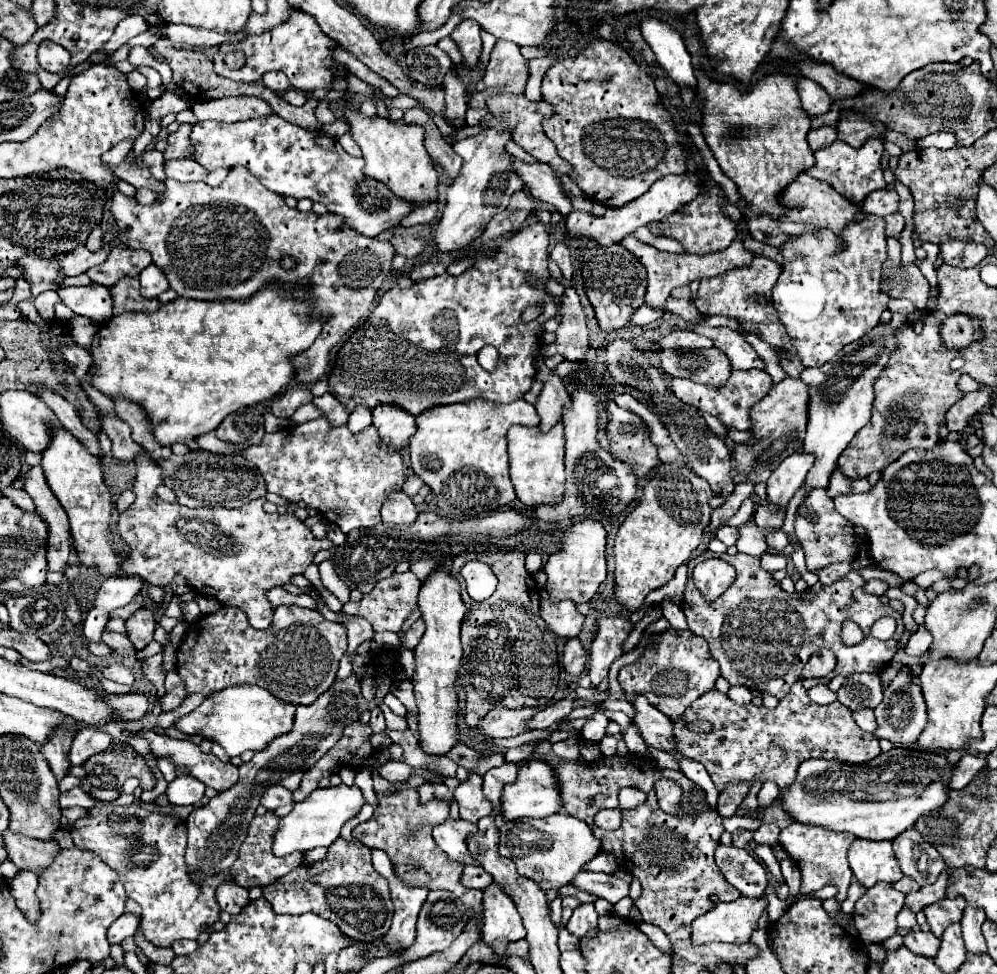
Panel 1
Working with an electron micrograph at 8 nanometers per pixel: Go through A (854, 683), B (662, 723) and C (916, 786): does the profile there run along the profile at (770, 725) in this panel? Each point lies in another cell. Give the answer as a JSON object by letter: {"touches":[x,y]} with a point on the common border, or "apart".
{"A":{"touches":[844,705]},"B":{"touches":[674,735]},"C":{"touches":[828,759]}}

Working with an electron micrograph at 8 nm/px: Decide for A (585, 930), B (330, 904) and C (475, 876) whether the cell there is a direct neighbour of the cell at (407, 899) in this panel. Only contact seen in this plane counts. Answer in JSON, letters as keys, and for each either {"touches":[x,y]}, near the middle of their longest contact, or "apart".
{"A":"apart","B":{"touches":[389,894]},"C":"apart"}

